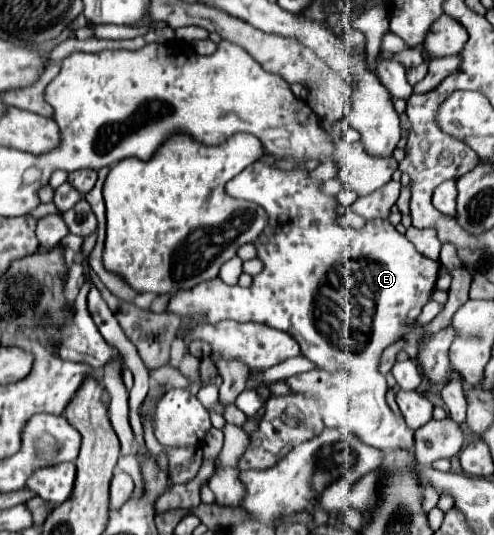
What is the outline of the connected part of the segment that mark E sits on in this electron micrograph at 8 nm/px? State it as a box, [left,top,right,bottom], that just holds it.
[167,162,439,452]

